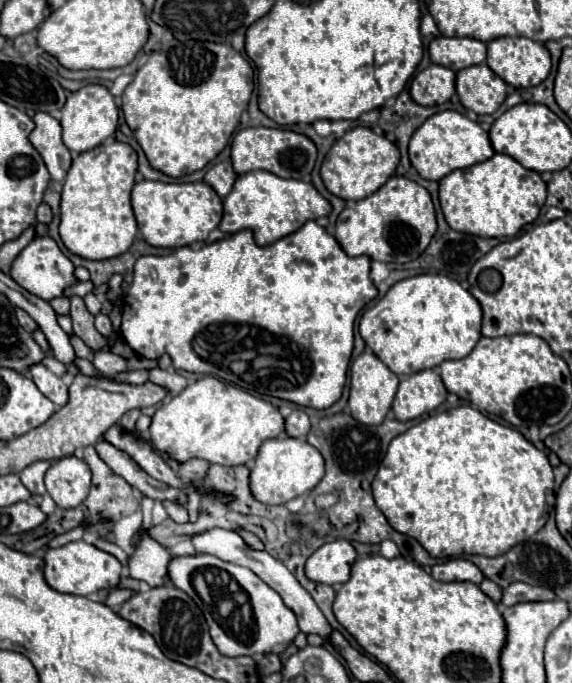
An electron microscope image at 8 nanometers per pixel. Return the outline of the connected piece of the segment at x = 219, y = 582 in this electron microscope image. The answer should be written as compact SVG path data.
M214 555L174 557L170 563L172 583L188 593L202 609L210 627L210 637L226 657L238 655L280 655L300 633L296 615L286 607L282 597L268 587L256 573L236 563L222 561Z

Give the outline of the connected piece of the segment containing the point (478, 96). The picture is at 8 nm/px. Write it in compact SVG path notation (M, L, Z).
M480 63L456 73L456 93L466 109L486 115L504 103L506 83L486 63Z

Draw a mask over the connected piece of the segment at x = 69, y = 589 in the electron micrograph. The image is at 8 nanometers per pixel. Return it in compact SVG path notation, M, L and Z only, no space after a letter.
M82 539L72 541L58 549L48 549L48 555L44 557L44 561L46 561L46 567L44 567L46 583L60 593L90 595L100 589L118 587L118 583L120 583L120 569L122 569L120 561L114 555L110 555Z

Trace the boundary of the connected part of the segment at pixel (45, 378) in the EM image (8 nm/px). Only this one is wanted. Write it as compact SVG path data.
M42 363L40 365L30 365L28 373L32 377L32 381L36 383L36 387L56 405L62 407L68 401L68 387L64 385L64 381L54 375L52 371L48 371Z

